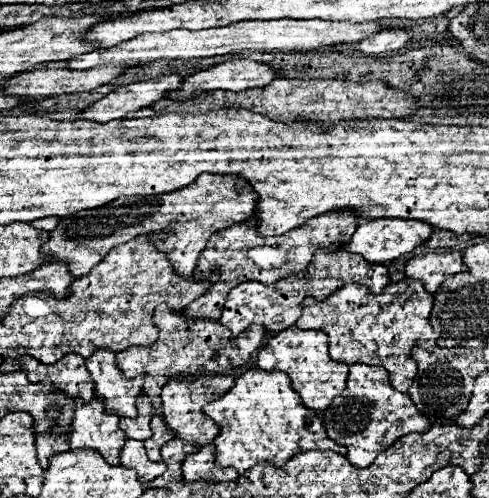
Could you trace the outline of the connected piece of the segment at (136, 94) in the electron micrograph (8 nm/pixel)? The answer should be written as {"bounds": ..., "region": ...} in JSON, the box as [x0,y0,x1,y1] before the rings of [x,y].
{"bounds":[82,74,182,122],"region":[[[168,74],[168,76],[158,76],[158,78],[146,80],[146,82],[134,82],[134,84],[116,88],[102,100],[88,106],[82,112],[82,118],[96,120],[96,122],[126,118],[128,112],[136,112],[140,108],[152,106],[156,100],[164,98],[168,92],[180,90],[180,88],[182,88],[180,74]]]}

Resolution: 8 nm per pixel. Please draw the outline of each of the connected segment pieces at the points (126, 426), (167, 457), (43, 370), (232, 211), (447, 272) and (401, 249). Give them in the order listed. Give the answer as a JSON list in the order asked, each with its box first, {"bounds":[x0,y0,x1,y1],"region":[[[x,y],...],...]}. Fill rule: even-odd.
[{"bounds":[120,402,152,440],"region":[[[148,402],[148,410],[140,410],[140,414],[136,418],[120,418],[120,428],[124,430],[124,434],[128,438],[134,438],[134,440],[148,440],[152,436],[152,430],[150,430],[150,418],[152,418],[152,408],[150,408],[150,402]]]},{"bounds":[160,438,198,482],"region":[[[178,438],[170,440],[168,444],[164,444],[162,450],[160,450],[160,454],[162,454],[162,462],[168,466],[168,470],[160,476],[160,480],[164,480],[164,482],[180,482],[180,480],[182,480],[180,464],[182,464],[182,460],[184,460],[188,454],[192,454],[194,450],[198,450],[198,448],[192,446],[192,444],[184,444],[184,442],[178,440]]]},{"bounds":[18,356,94,400],"region":[[[64,356],[58,360],[58,364],[40,364],[34,358],[28,358],[26,362],[18,362],[20,370],[28,374],[30,382],[42,382],[50,380],[58,390],[66,392],[72,398],[90,400],[94,396],[94,380],[90,378],[90,372],[84,366],[82,356]]]},{"bounds":[42,174,258,278],"region":[[[202,174],[190,186],[162,196],[128,196],[94,210],[82,210],[66,216],[50,232],[42,252],[54,262],[64,262],[74,278],[82,278],[96,266],[114,246],[130,242],[140,234],[156,234],[156,246],[168,254],[174,270],[190,276],[198,264],[208,238],[230,224],[248,220],[258,206],[258,194],[240,176]]]},{"bounds":[406,252,466,294],"region":[[[460,252],[424,254],[424,256],[416,256],[406,262],[406,276],[422,280],[424,288],[432,294],[440,288],[440,284],[448,276],[464,272],[464,270],[466,270],[466,264]]]},{"bounds":[346,218,434,264],"region":[[[402,218],[366,220],[356,228],[356,232],[354,232],[352,240],[346,244],[346,248],[350,252],[362,254],[368,262],[384,264],[384,262],[392,262],[392,260],[400,258],[402,254],[412,252],[420,244],[424,244],[432,236],[432,232],[434,232],[434,228],[430,228],[428,224],[422,224],[422,220],[402,220]]]}]

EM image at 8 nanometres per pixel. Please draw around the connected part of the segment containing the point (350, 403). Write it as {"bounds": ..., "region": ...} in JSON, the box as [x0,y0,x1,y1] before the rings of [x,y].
{"bounds":[322,364,430,468],"region":[[[368,364],[350,366],[346,392],[334,398],[332,406],[322,414],[322,422],[328,436],[346,446],[348,460],[358,468],[370,466],[382,450],[394,444],[394,440],[410,432],[426,432],[430,428],[430,420],[418,412],[410,396],[390,386],[388,372]]]}

